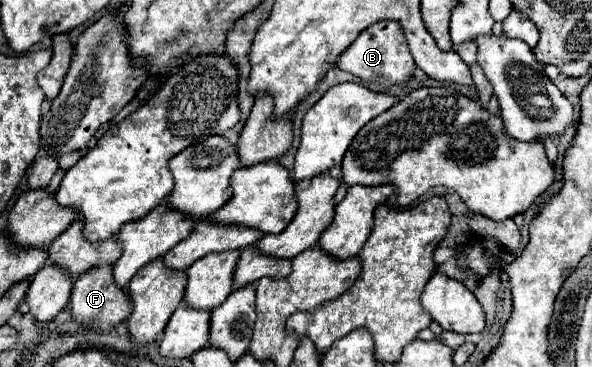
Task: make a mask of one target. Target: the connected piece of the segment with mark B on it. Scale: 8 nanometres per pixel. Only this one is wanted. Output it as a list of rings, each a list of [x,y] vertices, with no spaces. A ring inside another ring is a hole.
[[[390,20],[376,22],[374,26],[366,28],[354,40],[354,44],[336,60],[336,66],[366,82],[374,82],[374,84],[382,84],[382,86],[406,82],[408,78],[412,78],[412,72],[416,68],[414,58],[408,52],[408,44],[402,34],[402,28],[398,26],[398,22],[390,22]]]

